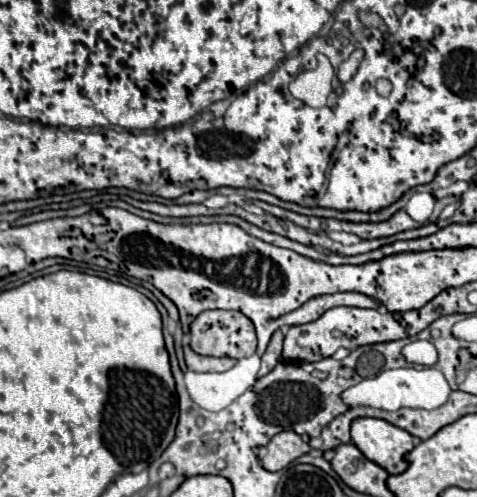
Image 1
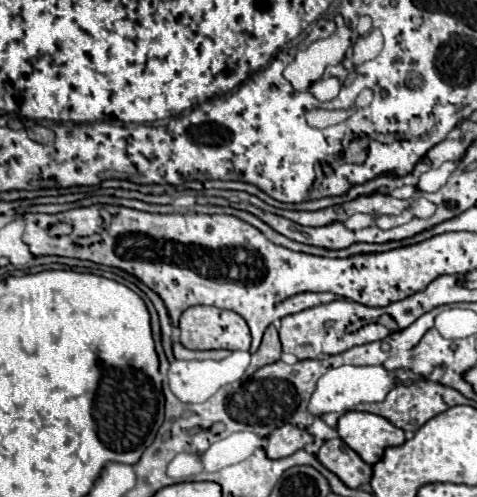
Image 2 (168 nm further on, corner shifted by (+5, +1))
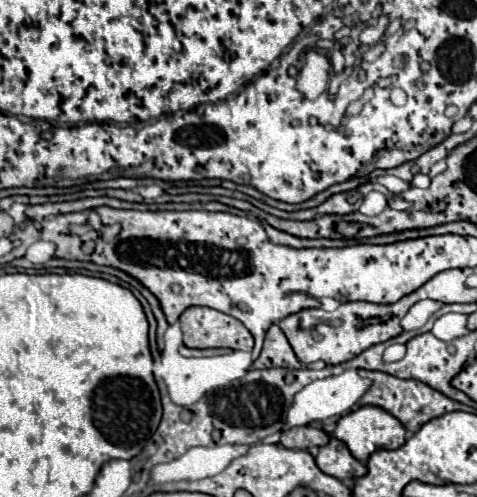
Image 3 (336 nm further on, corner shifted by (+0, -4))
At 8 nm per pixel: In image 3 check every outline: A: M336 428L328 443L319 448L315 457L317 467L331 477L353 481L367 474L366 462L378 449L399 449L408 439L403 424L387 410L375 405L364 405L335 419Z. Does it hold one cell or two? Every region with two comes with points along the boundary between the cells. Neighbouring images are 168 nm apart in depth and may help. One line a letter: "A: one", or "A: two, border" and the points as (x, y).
A: two, border (333, 436), (338, 438), (357, 459), (365, 463)

